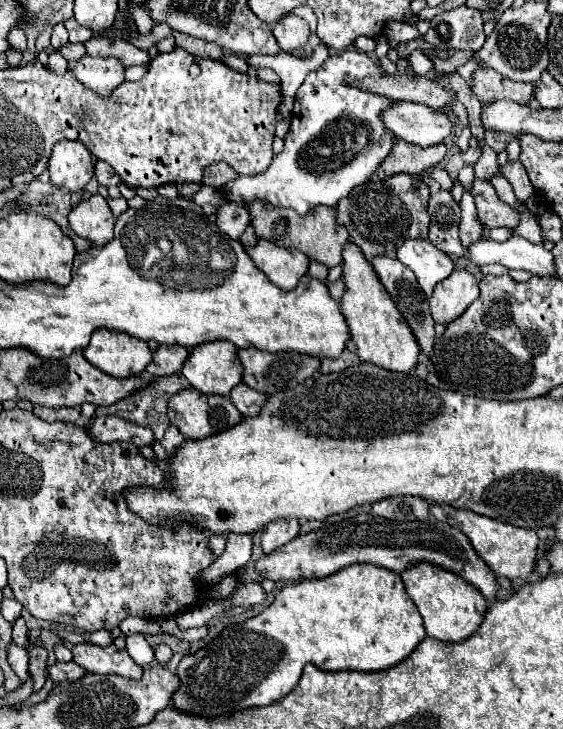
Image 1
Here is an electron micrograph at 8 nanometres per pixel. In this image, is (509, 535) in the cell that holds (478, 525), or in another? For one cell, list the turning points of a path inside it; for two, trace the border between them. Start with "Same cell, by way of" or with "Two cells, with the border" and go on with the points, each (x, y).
Same cell, by way of (506, 539)

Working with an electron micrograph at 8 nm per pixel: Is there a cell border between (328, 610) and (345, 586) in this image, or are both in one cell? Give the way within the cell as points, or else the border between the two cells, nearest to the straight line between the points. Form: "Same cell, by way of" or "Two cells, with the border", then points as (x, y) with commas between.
Same cell, by way of (334, 597)

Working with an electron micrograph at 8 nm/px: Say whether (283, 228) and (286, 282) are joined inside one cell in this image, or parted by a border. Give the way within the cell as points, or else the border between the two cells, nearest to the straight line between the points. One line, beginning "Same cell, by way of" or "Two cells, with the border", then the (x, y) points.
Two cells, with the border (257, 239), (268, 240), (268, 242), (277, 244), (282, 248), (288, 248), (288, 250), (299, 250), (306, 254), (310, 260)

